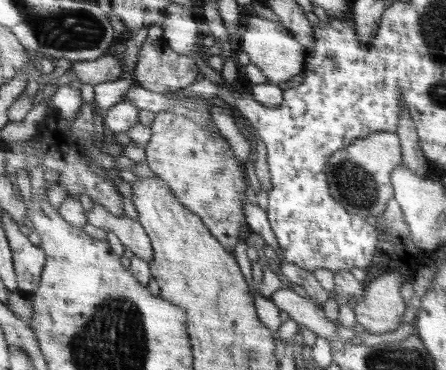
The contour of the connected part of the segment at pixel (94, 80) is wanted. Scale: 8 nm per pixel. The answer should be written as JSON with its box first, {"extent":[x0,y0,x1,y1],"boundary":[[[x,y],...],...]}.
{"extent":[71,53,120,87],"boundary":[[[109,53],[96,60],[87,60],[73,63],[71,69],[80,79],[81,85],[89,83],[93,87],[96,84],[112,82],[120,79],[120,63]]]}

